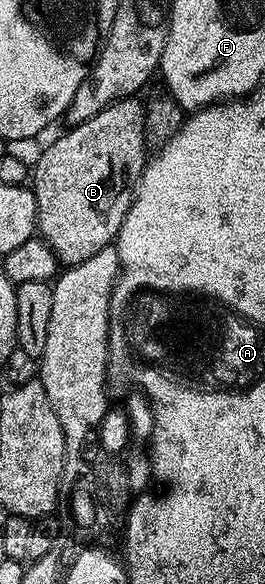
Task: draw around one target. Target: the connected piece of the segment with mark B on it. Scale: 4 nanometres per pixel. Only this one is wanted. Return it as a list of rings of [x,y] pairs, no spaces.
[[[129,97],[111,103],[102,113],[90,117],[90,121],[69,126],[65,135],[60,135],[34,163],[34,190],[38,205],[39,238],[46,240],[61,264],[73,267],[94,257],[98,249],[106,249],[116,242],[116,234],[126,221],[126,213],[136,195],[140,175],[146,162],[144,141],[144,108],[139,98]]]

